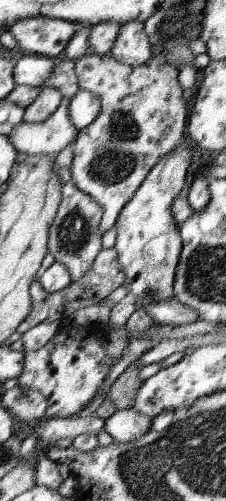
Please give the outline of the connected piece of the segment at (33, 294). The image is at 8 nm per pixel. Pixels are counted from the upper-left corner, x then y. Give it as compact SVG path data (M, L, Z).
M114 247L99 250L93 263L91 263L91 267L84 274L81 274L81 277L69 282L59 291L53 293L46 292L37 280L33 280L28 289L32 308L29 315L16 327L16 331L22 334L40 323L65 321L65 318L76 309L101 303L111 291L117 289L123 282L124 273L116 260Z

